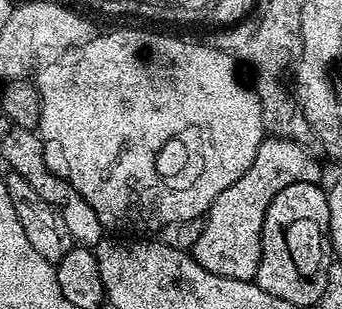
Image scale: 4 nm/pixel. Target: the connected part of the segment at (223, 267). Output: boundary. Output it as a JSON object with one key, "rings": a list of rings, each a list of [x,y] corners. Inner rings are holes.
{"rings":[[[264,138],[257,157],[253,157],[253,165],[215,198],[203,219],[201,237],[197,237],[193,248],[201,269],[237,281],[254,280],[261,261],[263,218],[273,197],[277,197],[285,185],[320,182],[319,163],[307,151],[310,150],[304,144],[293,139]]]}

